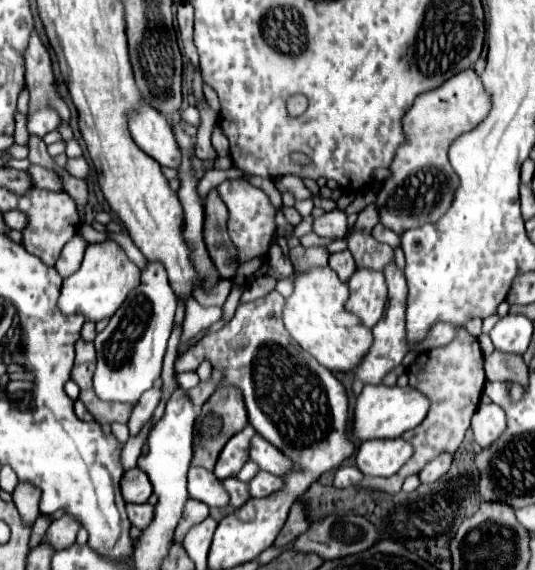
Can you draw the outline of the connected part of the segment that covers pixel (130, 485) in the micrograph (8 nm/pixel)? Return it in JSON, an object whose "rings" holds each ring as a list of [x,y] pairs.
{"rings":[[[134,467],[122,475],[120,491],[126,503],[146,503],[152,495],[152,483],[142,469]]]}

